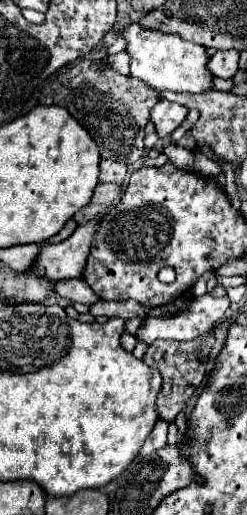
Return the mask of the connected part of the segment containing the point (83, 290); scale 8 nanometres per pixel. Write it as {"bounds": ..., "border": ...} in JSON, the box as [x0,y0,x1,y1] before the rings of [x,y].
{"bounds":[55,278,99,306],"border":[[[71,278],[65,282],[57,282],[55,292],[59,292],[59,296],[67,298],[69,302],[81,302],[89,306],[99,300],[97,294],[87,286],[87,282],[83,282],[83,278]]]}

